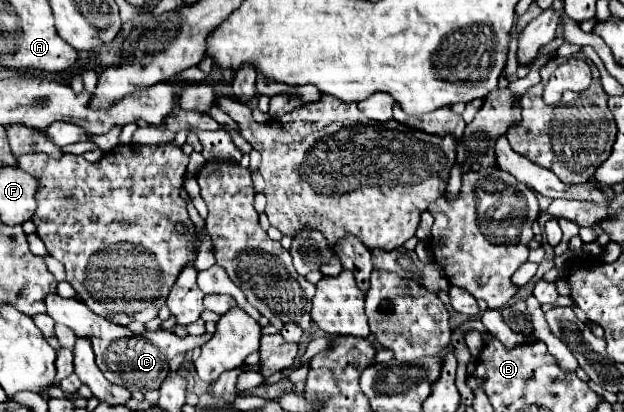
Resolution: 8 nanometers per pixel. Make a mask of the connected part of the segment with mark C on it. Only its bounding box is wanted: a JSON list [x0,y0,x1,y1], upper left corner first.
[45,295,213,393]

